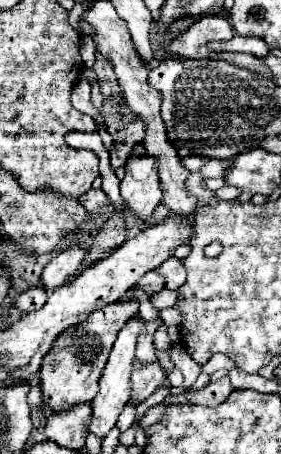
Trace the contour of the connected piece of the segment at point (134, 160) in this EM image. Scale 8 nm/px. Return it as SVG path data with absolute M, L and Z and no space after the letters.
M147 154L131 156L125 166L125 178L121 180L121 194L129 212L141 220L149 220L163 198L157 160Z

